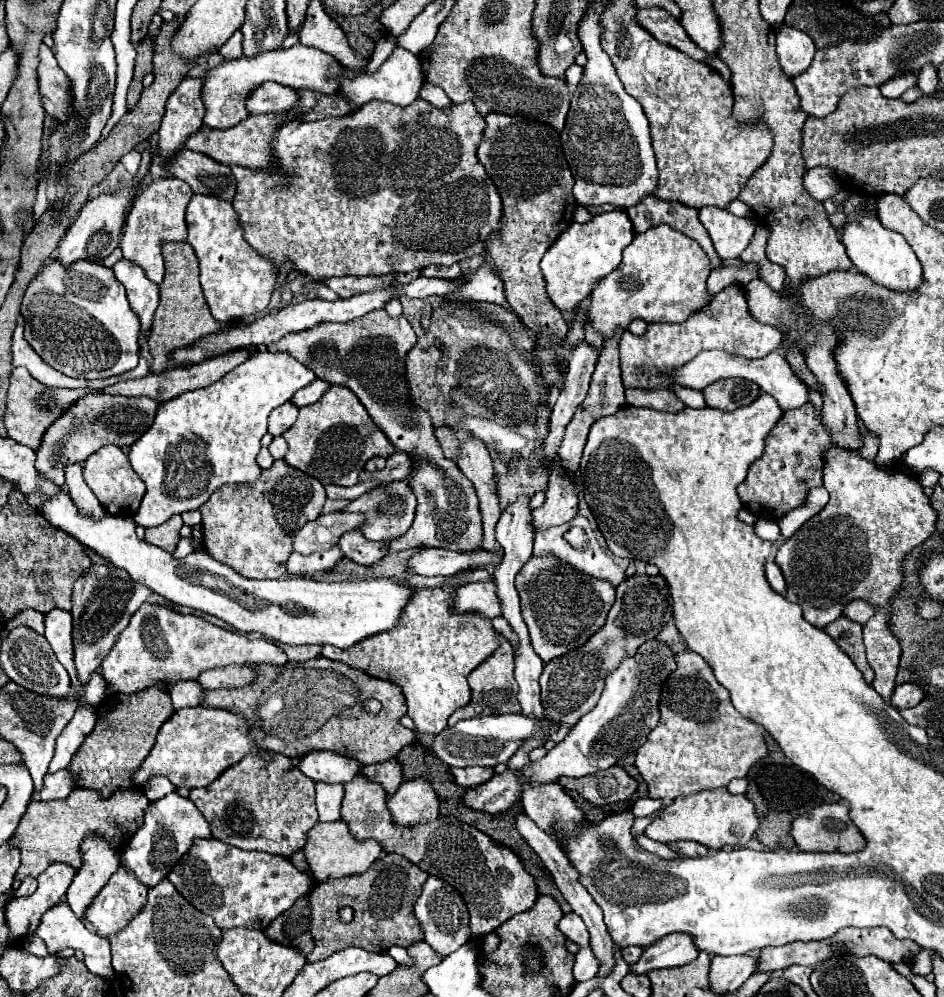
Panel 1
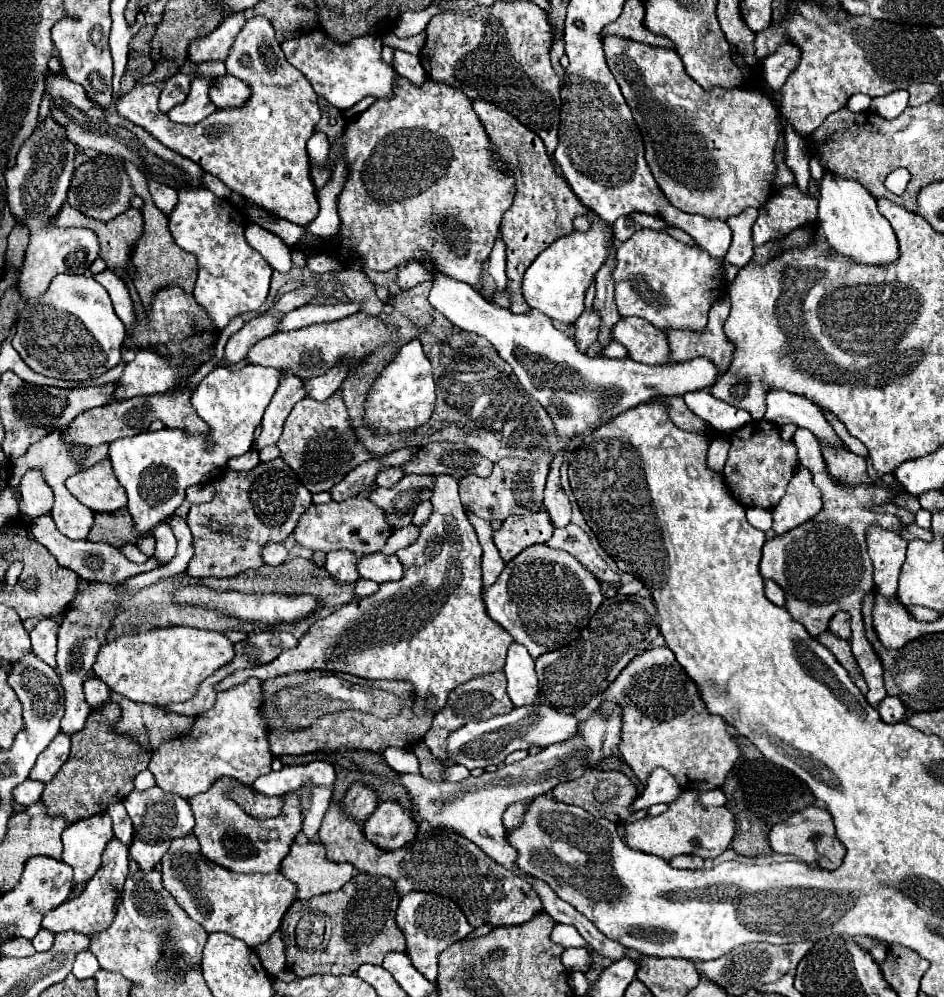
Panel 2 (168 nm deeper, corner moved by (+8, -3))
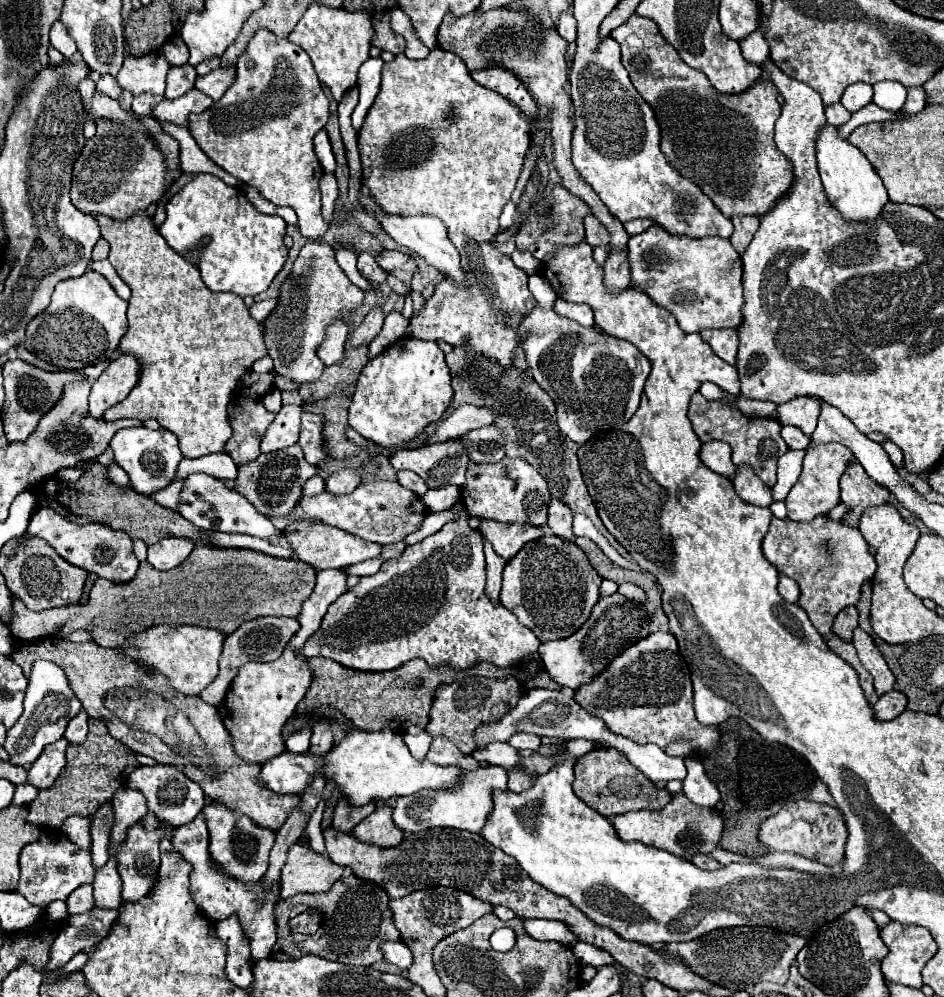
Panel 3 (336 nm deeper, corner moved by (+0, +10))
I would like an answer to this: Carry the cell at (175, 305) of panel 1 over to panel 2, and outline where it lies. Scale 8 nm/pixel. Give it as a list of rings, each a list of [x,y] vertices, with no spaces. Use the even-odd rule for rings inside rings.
[[[124,161],[124,167],[128,169],[128,177],[130,177],[130,181],[132,181],[134,189],[136,189],[136,195],[142,197],[142,201],[144,201],[144,207],[142,207],[144,235],[140,237],[140,241],[138,241],[138,245],[136,245],[136,249],[134,249],[134,255],[132,255],[132,263],[134,263],[134,267],[136,267],[136,281],[132,281],[132,283],[134,283],[134,287],[136,287],[136,291],[138,291],[142,303],[144,303],[146,309],[148,309],[148,305],[150,305],[150,301],[152,301],[152,295],[154,295],[158,289],[162,289],[162,287],[180,285],[184,291],[192,293],[194,283],[196,283],[196,275],[198,275],[198,263],[196,263],[196,257],[194,257],[194,255],[182,251],[182,249],[172,241],[172,235],[168,233],[168,219],[166,219],[166,215],[154,205],[154,201],[152,201],[152,197],[150,197],[150,193],[148,193],[148,181],[146,181],[144,173],[138,171],[138,167],[132,165],[132,163],[128,163],[128,161]]]

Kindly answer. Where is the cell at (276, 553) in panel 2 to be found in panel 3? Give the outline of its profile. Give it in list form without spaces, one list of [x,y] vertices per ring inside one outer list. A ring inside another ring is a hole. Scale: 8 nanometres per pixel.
[[[190,474],[184,480],[182,496],[180,496],[180,510],[178,510],[188,522],[198,526],[200,530],[212,530],[212,532],[240,532],[258,536],[264,540],[272,540],[282,536],[282,530],[278,530],[266,516],[262,516],[242,494],[228,488],[222,480],[212,478],[208,474]]]

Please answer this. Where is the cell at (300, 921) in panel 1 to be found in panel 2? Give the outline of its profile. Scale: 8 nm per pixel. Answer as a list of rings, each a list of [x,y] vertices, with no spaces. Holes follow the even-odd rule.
[[[276,931],[268,943],[264,945],[258,945],[256,949],[256,955],[260,957],[264,969],[270,973],[270,975],[276,975],[284,969],[284,963],[286,963],[286,955],[284,955],[284,941],[280,937],[280,931]]]

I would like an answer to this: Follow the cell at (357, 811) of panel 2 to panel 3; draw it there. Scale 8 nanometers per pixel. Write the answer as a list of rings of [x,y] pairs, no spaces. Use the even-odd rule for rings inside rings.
[[[342,796],[340,802],[338,802],[338,806],[334,808],[332,826],[338,828],[338,830],[344,830],[344,832],[352,832],[358,822],[362,822],[368,814],[374,812],[374,808],[376,808],[376,802],[364,804],[364,808],[352,808],[348,804],[348,800],[344,800],[344,796]]]

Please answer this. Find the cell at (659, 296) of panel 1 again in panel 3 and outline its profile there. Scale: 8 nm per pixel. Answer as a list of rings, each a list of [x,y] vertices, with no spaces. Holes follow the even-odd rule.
[[[658,224],[648,230],[630,236],[628,240],[628,262],[632,286],[644,292],[654,304],[664,306],[680,324],[684,332],[700,332],[704,328],[738,328],[742,324],[740,308],[744,304],[742,298],[742,262],[740,254],[732,248],[730,240],[720,236],[676,236]]]

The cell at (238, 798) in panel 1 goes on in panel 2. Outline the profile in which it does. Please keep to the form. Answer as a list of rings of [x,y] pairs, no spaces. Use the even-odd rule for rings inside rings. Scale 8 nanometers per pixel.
[[[220,777],[206,793],[192,797],[190,807],[196,815],[194,835],[200,841],[200,851],[212,863],[230,869],[234,873],[274,873],[280,869],[280,861],[288,855],[288,849],[294,837],[302,829],[302,815],[298,811],[298,795],[288,793],[284,795],[284,809],[274,819],[250,819],[246,813],[234,803],[224,797],[224,789],[228,785],[240,785],[232,777]]]

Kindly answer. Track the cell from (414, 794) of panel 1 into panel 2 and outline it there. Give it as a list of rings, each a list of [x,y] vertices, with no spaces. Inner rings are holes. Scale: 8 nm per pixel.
[[[384,801],[362,825],[364,837],[384,851],[396,851],[410,843],[416,833],[412,817],[394,801]]]

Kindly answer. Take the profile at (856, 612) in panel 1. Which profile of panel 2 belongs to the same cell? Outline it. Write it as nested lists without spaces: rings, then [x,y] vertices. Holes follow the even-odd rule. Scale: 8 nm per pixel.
[[[840,611],[832,617],[830,633],[834,633],[840,639],[850,639],[850,617],[848,617],[848,613]]]

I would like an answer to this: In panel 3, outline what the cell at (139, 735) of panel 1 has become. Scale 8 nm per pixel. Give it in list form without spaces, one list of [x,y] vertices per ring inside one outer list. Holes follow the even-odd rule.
[[[90,718],[88,720],[90,732],[88,738],[82,744],[70,744],[66,750],[66,766],[56,778],[52,788],[40,790],[38,798],[30,804],[30,814],[28,822],[38,824],[38,826],[50,826],[50,828],[60,828],[62,822],[68,816],[82,814],[88,816],[100,808],[100,804],[106,804],[112,800],[116,790],[124,788],[128,782],[128,776],[134,772],[134,768],[140,766],[138,754],[128,750],[126,744],[118,742],[116,738],[108,736],[108,728],[104,722]]]

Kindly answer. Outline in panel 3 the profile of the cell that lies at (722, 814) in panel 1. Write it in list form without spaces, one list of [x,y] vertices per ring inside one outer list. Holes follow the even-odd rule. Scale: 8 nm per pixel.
[[[676,794],[662,810],[638,810],[614,816],[612,824],[622,840],[656,846],[674,856],[684,856],[684,860],[690,860],[698,852],[710,854],[720,844],[724,832],[724,820],[716,808],[696,808],[684,794]]]

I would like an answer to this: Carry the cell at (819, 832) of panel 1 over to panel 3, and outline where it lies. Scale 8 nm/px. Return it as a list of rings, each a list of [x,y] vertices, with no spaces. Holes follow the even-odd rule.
[[[794,800],[782,806],[782,810],[770,816],[760,826],[760,840],[778,852],[796,852],[808,858],[816,858],[822,864],[834,866],[844,858],[846,846],[846,826],[838,808],[830,804],[820,804],[812,800]]]

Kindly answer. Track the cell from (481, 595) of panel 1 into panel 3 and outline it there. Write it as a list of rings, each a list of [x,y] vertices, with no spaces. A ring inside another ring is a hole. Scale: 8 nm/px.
[[[544,534],[524,544],[524,548],[520,548],[520,552],[506,562],[500,602],[504,608],[514,612],[516,618],[524,626],[528,626],[540,642],[560,640],[560,638],[572,636],[588,620],[594,604],[600,598],[600,584],[602,584],[602,576],[588,564],[586,554],[580,548],[576,548],[574,542],[560,540],[558,536],[552,536],[552,534]]]

